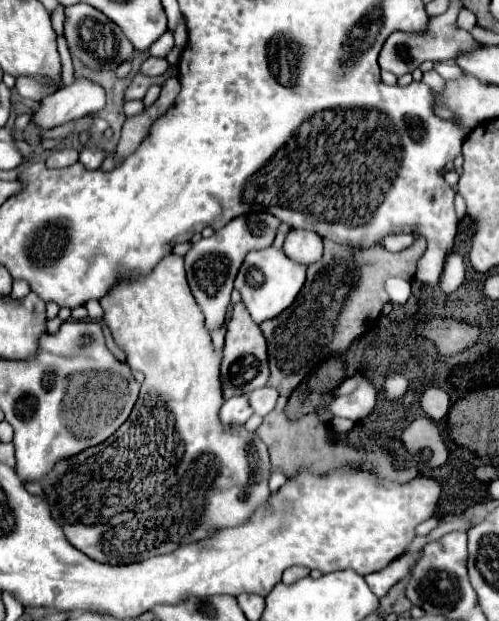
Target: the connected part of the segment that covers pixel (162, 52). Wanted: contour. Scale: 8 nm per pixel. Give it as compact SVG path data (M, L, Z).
M167 31L167 33L163 33L163 35L149 47L149 51L151 51L151 55L155 55L155 57L167 57L167 53L169 53L173 47L174 35L171 31Z

